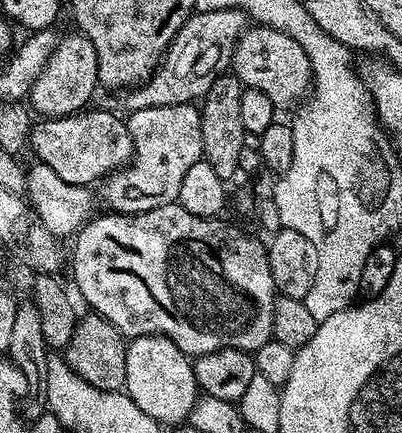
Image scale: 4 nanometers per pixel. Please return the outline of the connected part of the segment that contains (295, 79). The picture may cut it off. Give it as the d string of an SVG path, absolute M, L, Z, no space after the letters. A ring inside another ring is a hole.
M252 24L241 34L231 56L230 68L243 86L263 92L279 111L298 106L313 89L311 64L305 47L301 47L297 39L267 25Z

